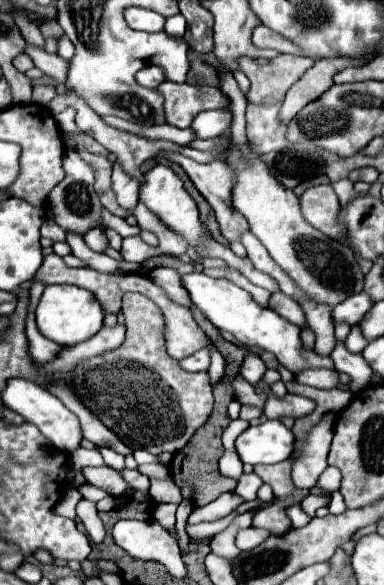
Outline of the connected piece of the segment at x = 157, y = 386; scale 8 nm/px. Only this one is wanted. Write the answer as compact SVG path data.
M125 294L123 316L127 326L123 346L79 364L71 386L85 406L101 416L103 424L125 440L129 448L147 448L151 454L175 454L207 422L213 410L209 374L189 374L167 354L163 316L149 298Z

